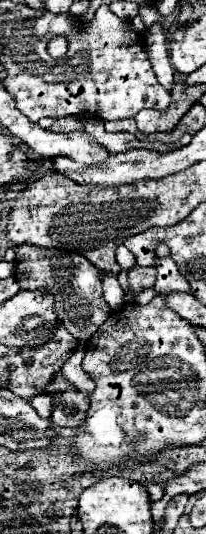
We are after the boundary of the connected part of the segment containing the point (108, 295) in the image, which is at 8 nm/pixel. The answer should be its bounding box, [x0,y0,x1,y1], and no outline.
[102,275,124,311]

